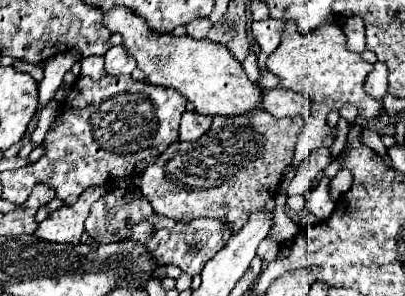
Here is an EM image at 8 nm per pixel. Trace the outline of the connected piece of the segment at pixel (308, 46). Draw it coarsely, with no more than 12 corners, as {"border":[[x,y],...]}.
{"border":[[287,21],[267,69],[311,105],[295,167],[329,133],[345,103],[377,117],[363,91],[373,65],[345,47],[335,23],[301,35]]}

